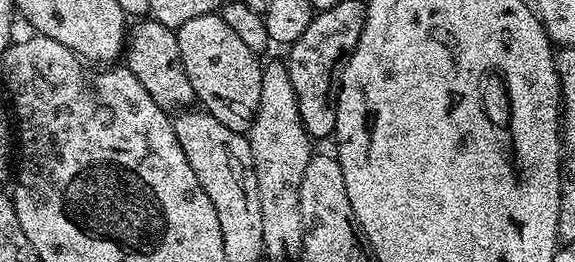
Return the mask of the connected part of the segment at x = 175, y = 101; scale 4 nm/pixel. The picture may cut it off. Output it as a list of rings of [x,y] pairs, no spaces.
[[[148,16],[143,20],[131,23],[130,37],[126,42],[126,65],[129,72],[138,76],[138,84],[142,84],[142,88],[146,88],[146,92],[150,92],[154,104],[158,104],[163,110],[179,112],[196,102],[194,88],[190,88],[190,76],[186,76],[186,68],[182,68],[182,52],[178,52],[176,32],[166,28],[166,24],[157,22],[155,18]]]

